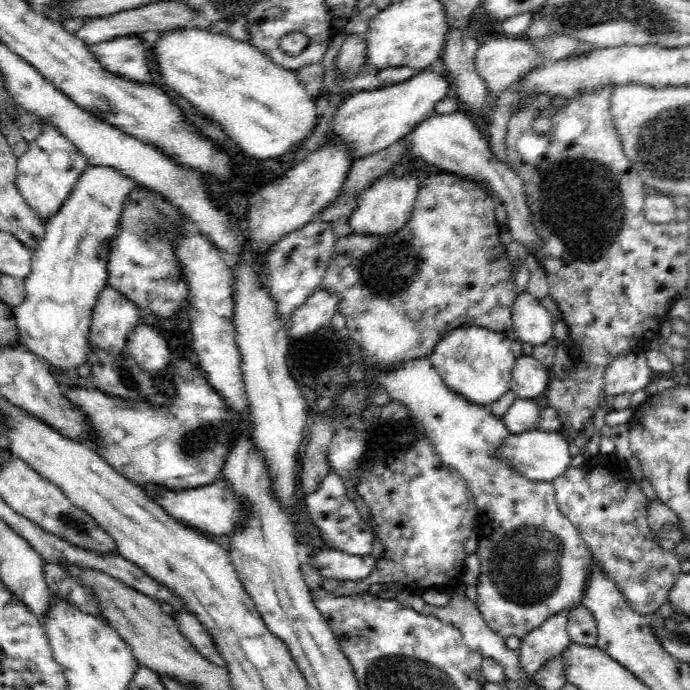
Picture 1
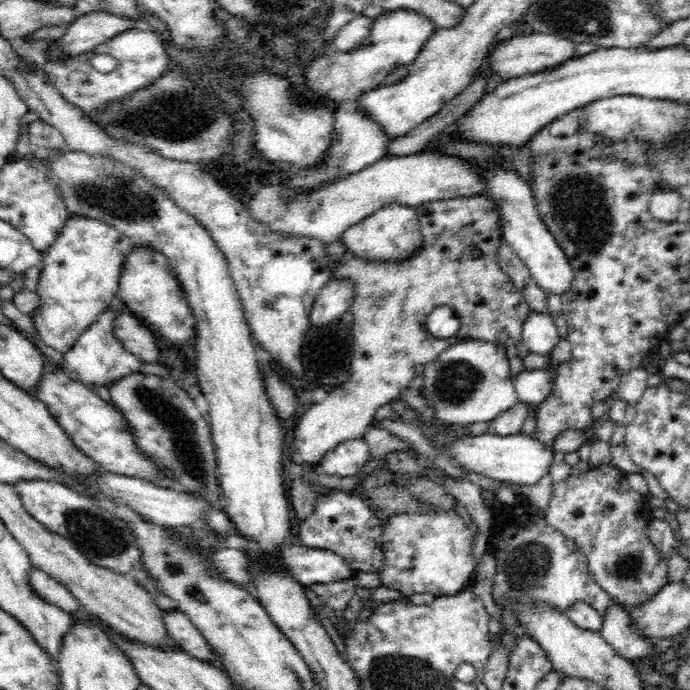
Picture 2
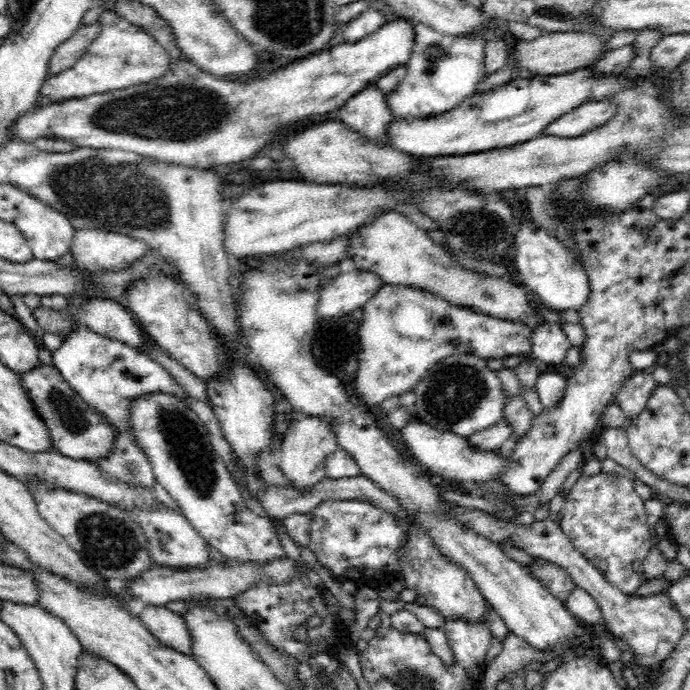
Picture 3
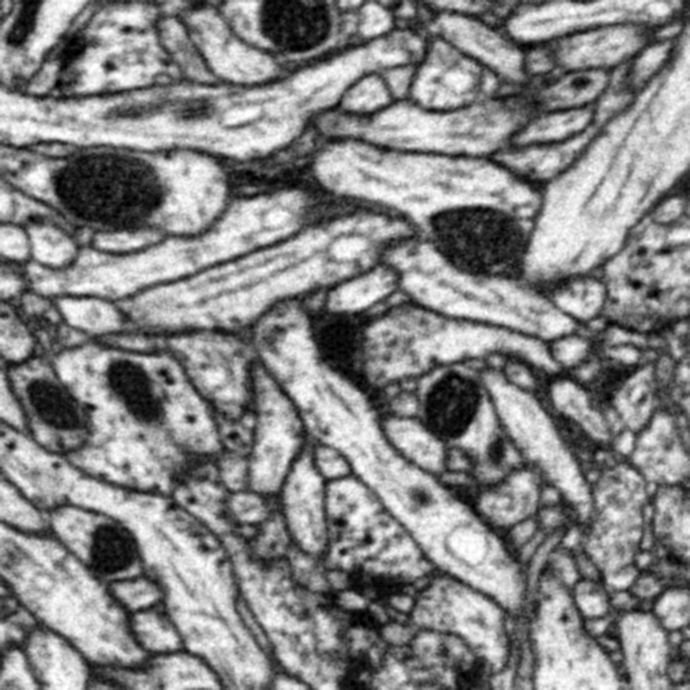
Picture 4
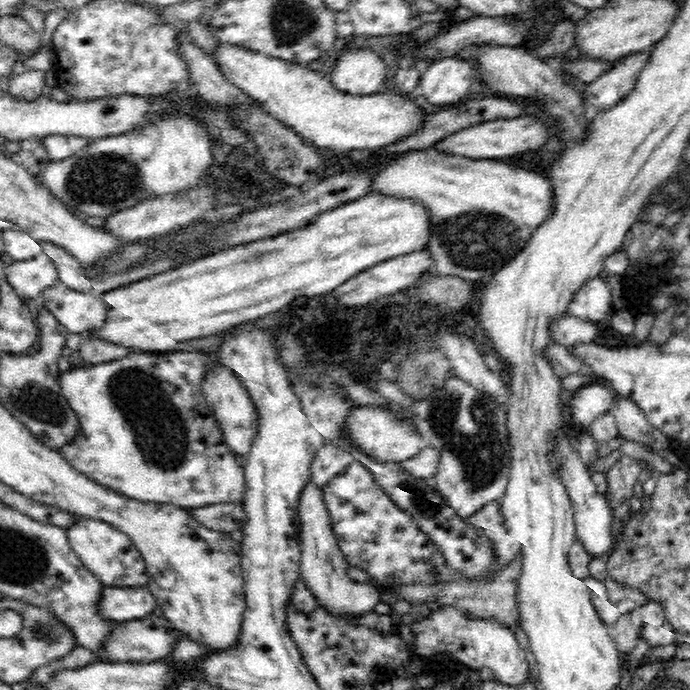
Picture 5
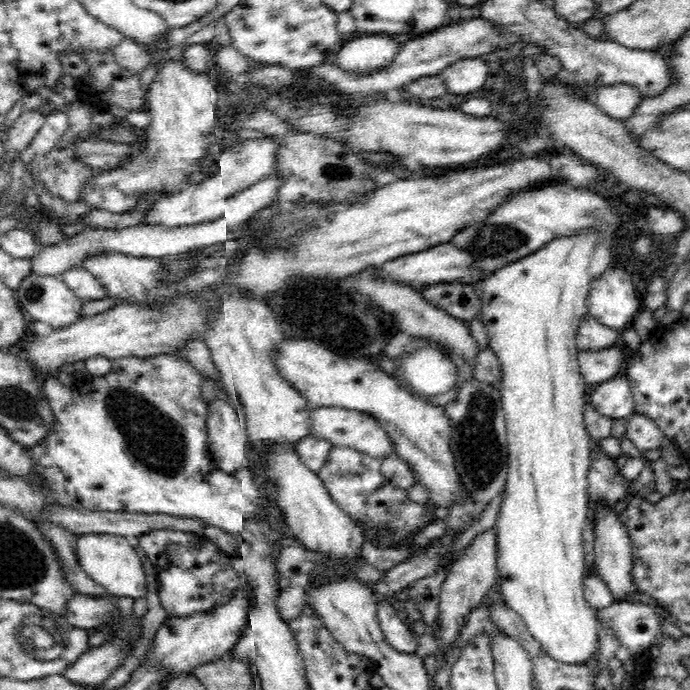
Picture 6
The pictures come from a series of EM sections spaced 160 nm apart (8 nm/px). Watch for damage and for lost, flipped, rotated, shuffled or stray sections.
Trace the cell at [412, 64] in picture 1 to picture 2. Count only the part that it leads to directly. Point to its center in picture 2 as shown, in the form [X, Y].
[396, 38]

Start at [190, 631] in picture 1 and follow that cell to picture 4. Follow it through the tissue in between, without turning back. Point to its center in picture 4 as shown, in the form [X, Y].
[156, 632]

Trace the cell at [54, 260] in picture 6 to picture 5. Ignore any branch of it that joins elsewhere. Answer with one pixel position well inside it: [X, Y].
[30, 279]

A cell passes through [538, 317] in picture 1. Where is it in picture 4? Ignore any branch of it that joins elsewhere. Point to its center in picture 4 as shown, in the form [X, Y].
[570, 351]

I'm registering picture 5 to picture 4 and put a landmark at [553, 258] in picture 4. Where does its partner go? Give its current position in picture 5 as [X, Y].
[545, 254]

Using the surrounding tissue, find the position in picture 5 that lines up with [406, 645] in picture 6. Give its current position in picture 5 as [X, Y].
[414, 657]

